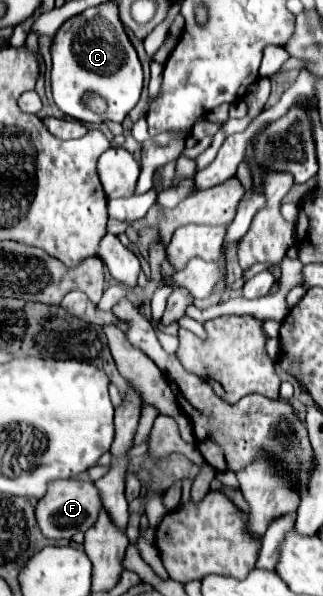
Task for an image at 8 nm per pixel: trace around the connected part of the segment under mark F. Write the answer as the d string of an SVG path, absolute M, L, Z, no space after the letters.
M58 479L48 483L48 491L36 505L36 521L44 537L48 539L72 539L74 533L86 531L96 523L98 511L102 507L98 489L86 479Z

